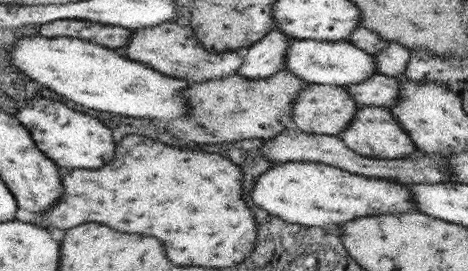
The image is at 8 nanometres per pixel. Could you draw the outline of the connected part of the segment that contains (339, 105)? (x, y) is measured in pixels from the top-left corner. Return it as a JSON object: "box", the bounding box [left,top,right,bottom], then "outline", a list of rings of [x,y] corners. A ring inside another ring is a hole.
{"box":[292,84,360,135],"outline":[[[308,84],[297,95],[296,106],[292,107],[294,128],[311,134],[339,135],[356,118],[360,105],[353,100],[347,88],[333,85]]]}

